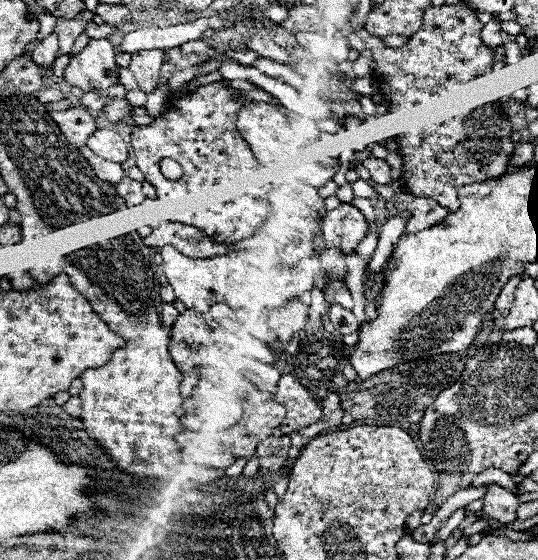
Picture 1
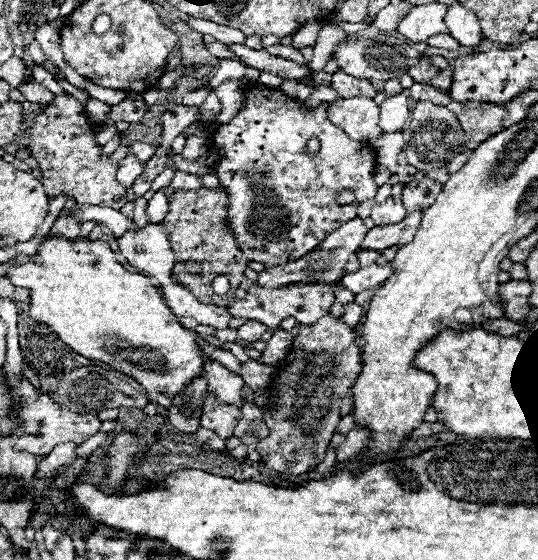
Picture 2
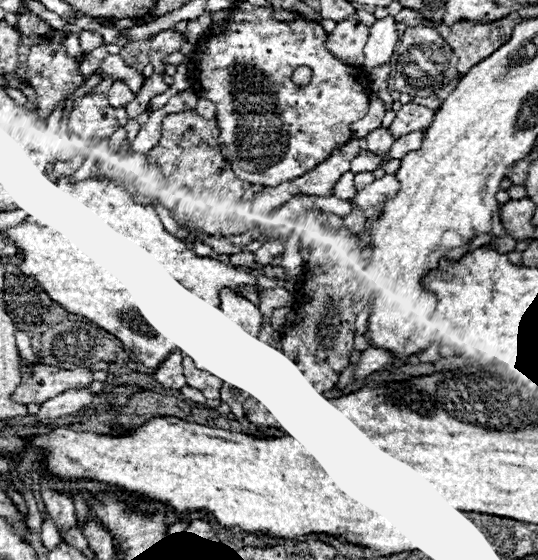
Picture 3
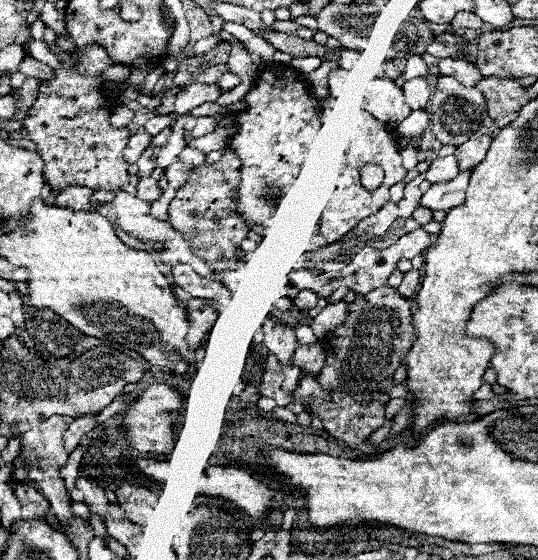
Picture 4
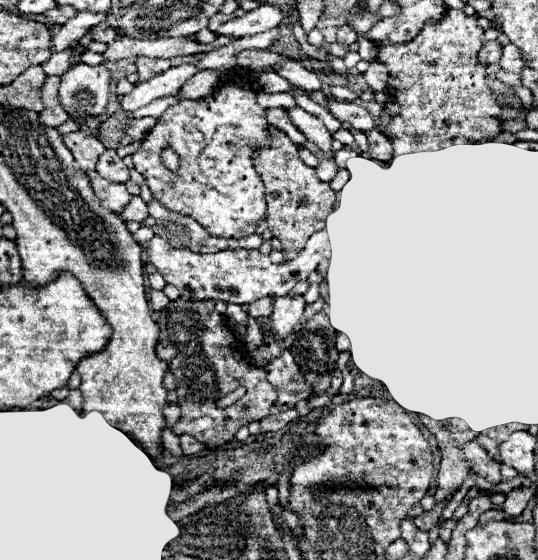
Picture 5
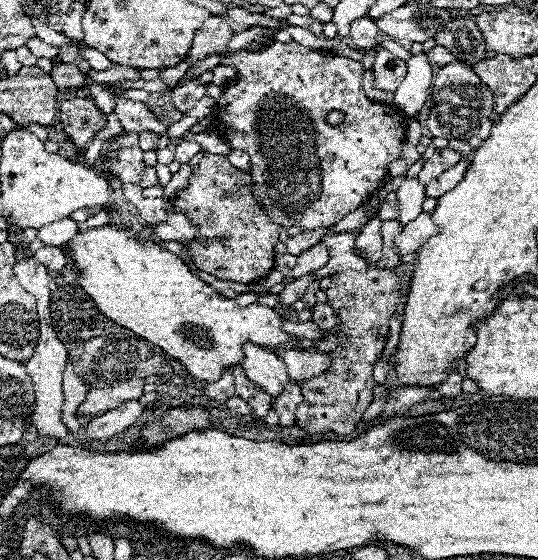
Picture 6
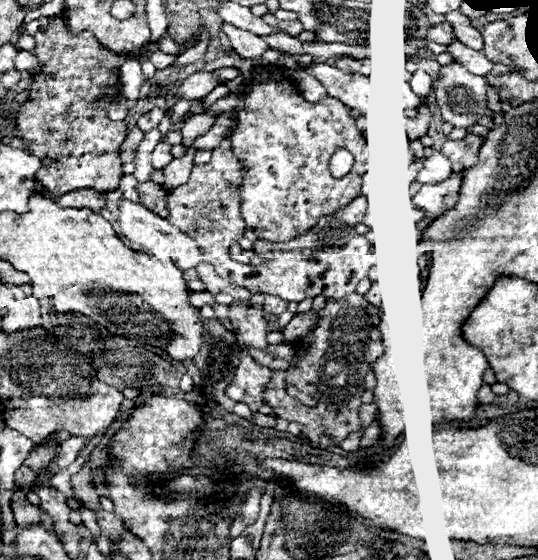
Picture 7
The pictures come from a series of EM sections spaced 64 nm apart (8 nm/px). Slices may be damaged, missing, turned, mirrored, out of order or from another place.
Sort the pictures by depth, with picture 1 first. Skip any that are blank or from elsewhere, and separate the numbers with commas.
1, 5, 7, 4, 2, 3, 6

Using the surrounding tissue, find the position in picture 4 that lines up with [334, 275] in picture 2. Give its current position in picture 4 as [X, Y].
[390, 239]

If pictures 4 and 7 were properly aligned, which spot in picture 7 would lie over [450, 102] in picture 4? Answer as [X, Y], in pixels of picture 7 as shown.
[456, 88]

